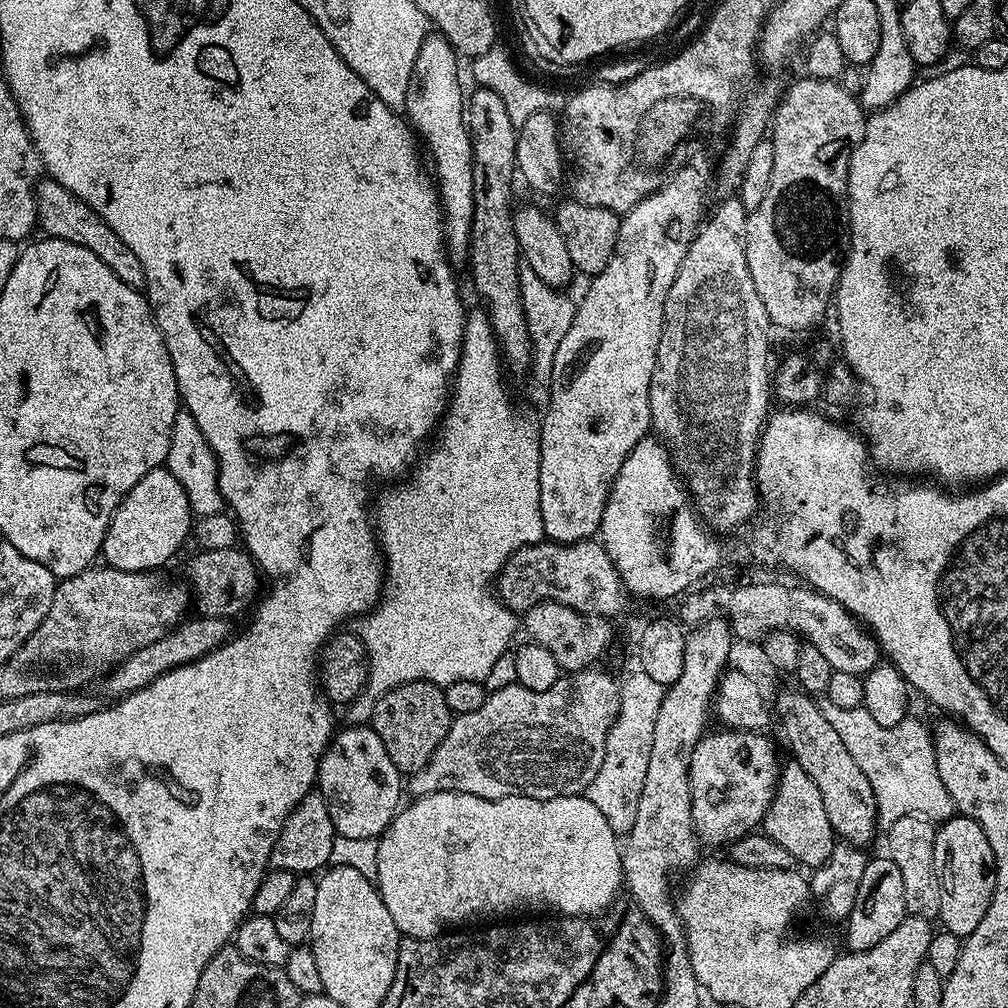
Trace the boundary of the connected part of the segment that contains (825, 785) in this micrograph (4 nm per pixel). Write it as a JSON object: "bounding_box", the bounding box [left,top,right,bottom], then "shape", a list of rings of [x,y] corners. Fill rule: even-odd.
{"bounding_box":[774,687,878,846],"shape":[[[795,687],[792,688],[778,693],[776,704],[774,700],[775,715],[777,712],[784,719],[784,736],[788,739],[789,750],[792,751],[791,759],[798,766],[802,766],[802,770],[810,774],[810,782],[818,786],[818,794],[822,794],[822,802],[826,806],[826,818],[830,818],[830,826],[835,830],[837,837],[846,844],[865,846],[864,844],[870,843],[875,838],[876,832],[878,833],[876,799],[870,790],[870,782],[866,782],[866,774],[862,774],[858,762],[854,762],[850,750],[846,750],[846,745],[843,744],[838,730],[834,730],[830,722],[826,722],[826,714],[822,714],[819,703],[811,695]]]}

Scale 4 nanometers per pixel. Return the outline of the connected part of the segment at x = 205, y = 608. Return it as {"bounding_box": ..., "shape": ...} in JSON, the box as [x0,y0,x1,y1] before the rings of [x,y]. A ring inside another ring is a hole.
{"bounding_box":[187,547,262,618],"shape":[[[243,547],[209,552],[200,550],[195,554],[197,556],[188,564],[187,587],[194,597],[194,608],[197,608],[195,611],[199,615],[233,618],[232,616],[238,615],[243,608],[253,607],[262,588],[262,576]]]}

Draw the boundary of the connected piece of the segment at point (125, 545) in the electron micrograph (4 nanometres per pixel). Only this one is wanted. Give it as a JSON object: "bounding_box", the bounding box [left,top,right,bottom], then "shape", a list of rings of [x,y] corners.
{"bounding_box":[102,466,194,572],"shape":[[[167,466],[142,474],[114,510],[102,549],[107,567],[127,572],[151,572],[160,567],[189,539],[194,517],[186,490]]]}

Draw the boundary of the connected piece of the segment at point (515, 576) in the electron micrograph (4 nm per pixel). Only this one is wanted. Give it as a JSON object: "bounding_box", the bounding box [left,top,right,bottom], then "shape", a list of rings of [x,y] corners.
{"bounding_box":[494,538,626,618],"shape":[[[589,538],[573,544],[541,542],[519,548],[502,566],[495,578],[494,591],[501,604],[523,614],[535,604],[549,600],[581,614],[616,618],[624,608],[626,589],[610,554],[599,539]]]}

